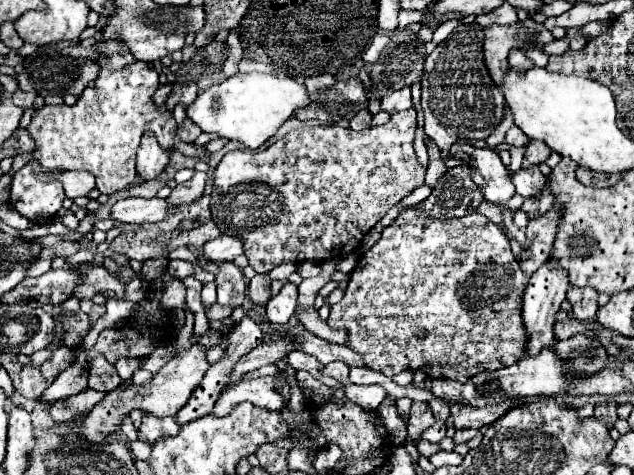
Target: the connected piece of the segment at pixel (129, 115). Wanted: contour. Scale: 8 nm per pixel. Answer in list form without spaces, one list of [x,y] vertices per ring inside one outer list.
[[[96,40],[94,48],[98,50],[100,58],[96,58],[94,62],[98,62],[102,74],[98,74],[98,78],[94,82],[90,82],[90,86],[86,86],[86,90],[78,96],[74,106],[42,106],[40,110],[34,110],[32,122],[28,126],[30,136],[36,142],[34,148],[34,160],[40,162],[44,168],[48,170],[86,170],[90,174],[94,174],[96,178],[96,188],[100,190],[100,194],[114,194],[120,192],[124,188],[128,188],[134,182],[134,158],[136,158],[136,150],[140,144],[140,138],[146,130],[152,130],[160,142],[160,146],[164,150],[178,150],[186,156],[194,156],[198,160],[208,162],[208,150],[200,148],[192,142],[184,142],[178,138],[176,134],[176,120],[172,118],[172,114],[166,110],[166,106],[156,106],[154,104],[154,92],[158,90],[158,72],[154,68],[150,68],[144,62],[138,62],[134,58],[134,54],[130,54],[130,50],[122,50],[122,46],[118,46],[116,42],[100,42]]]

